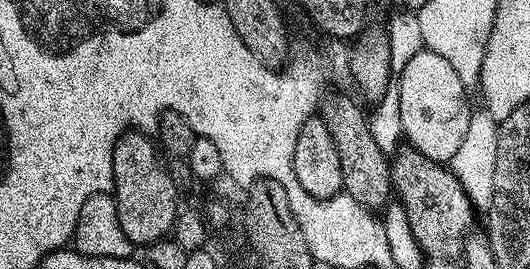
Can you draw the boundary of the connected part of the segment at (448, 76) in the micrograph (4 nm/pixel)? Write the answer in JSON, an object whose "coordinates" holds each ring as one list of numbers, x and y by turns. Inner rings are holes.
{"coordinates":[[423,49,408,60,408,64,400,67,399,76,396,78,396,90,398,86,398,110,396,109,396,122,404,135,405,141,413,146,415,150,420,151,428,160,449,164,456,156,456,151,460,149,460,144,464,144,464,136,468,132,472,105,466,99,468,87,460,84,460,76,450,65,444,56,436,56,436,52]]}

